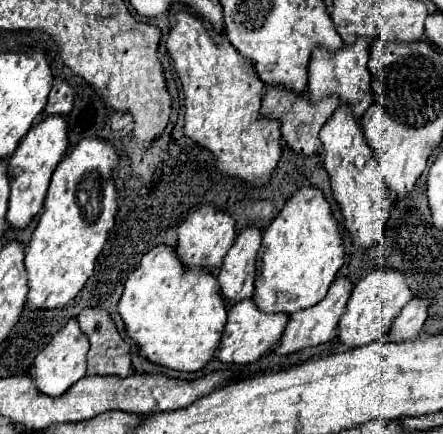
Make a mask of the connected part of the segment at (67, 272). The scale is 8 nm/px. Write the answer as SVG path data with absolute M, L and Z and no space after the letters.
M82 138L70 154L64 156L64 160L56 166L50 188L44 202L44 212L40 216L40 222L30 238L30 244L26 248L26 270L28 270L28 306L30 308L60 308L66 306L86 284L86 280L92 276L96 258L106 246L108 232L116 224L116 212L118 212L118 190L112 178L114 168L120 164L120 156L116 152L116 146L110 140L104 138Z

